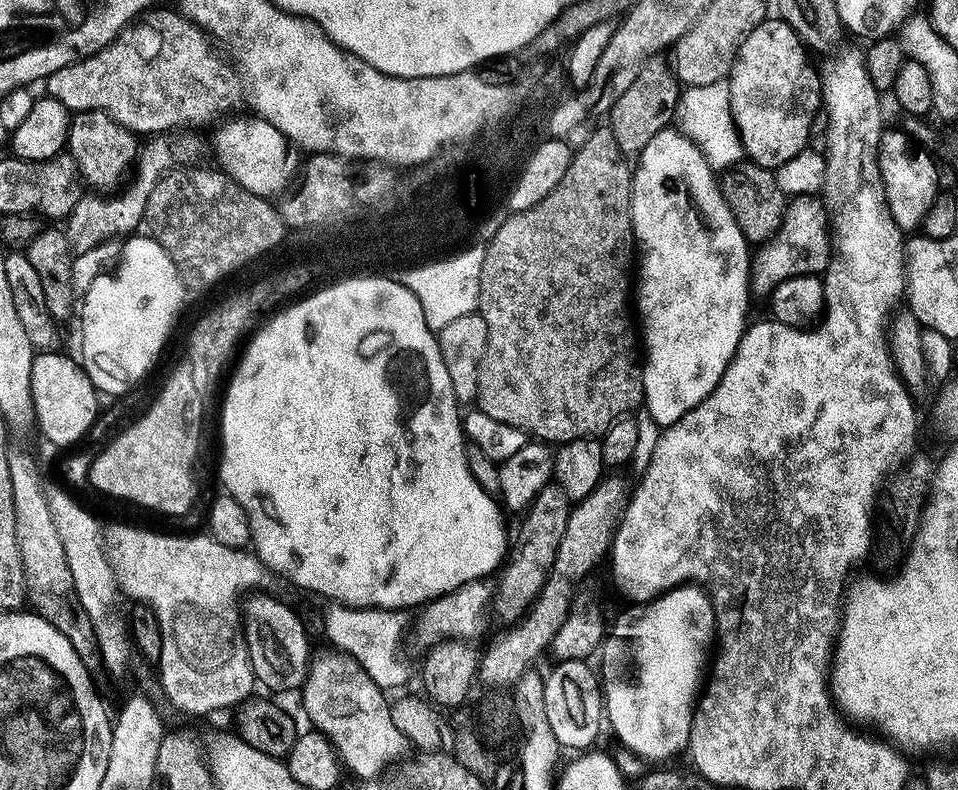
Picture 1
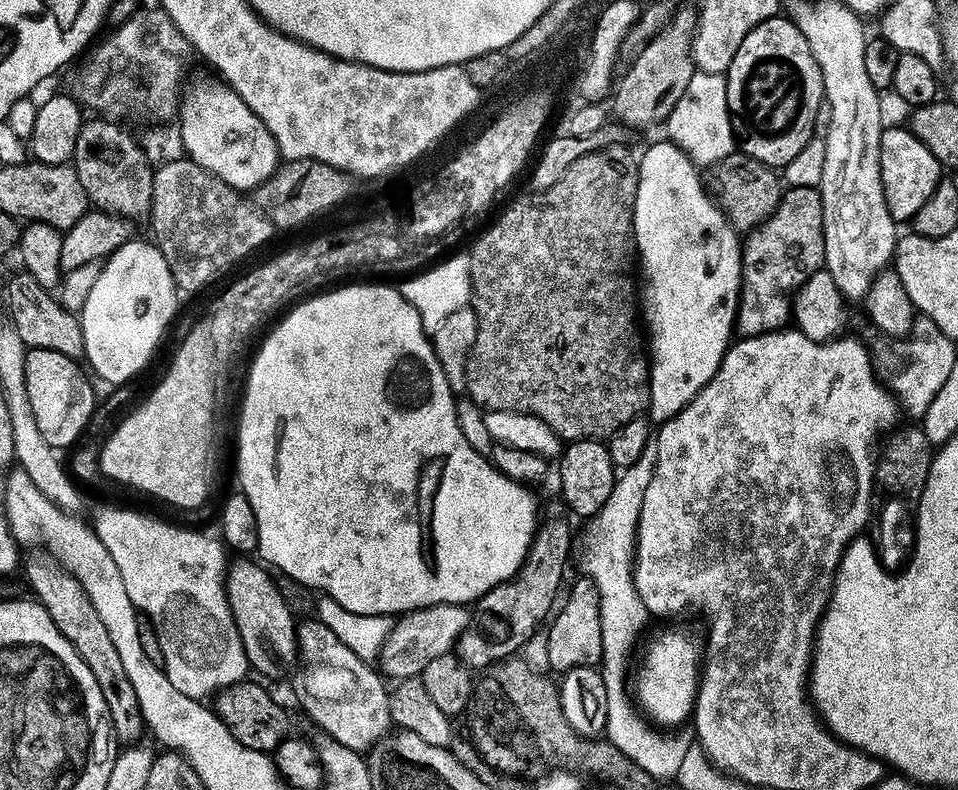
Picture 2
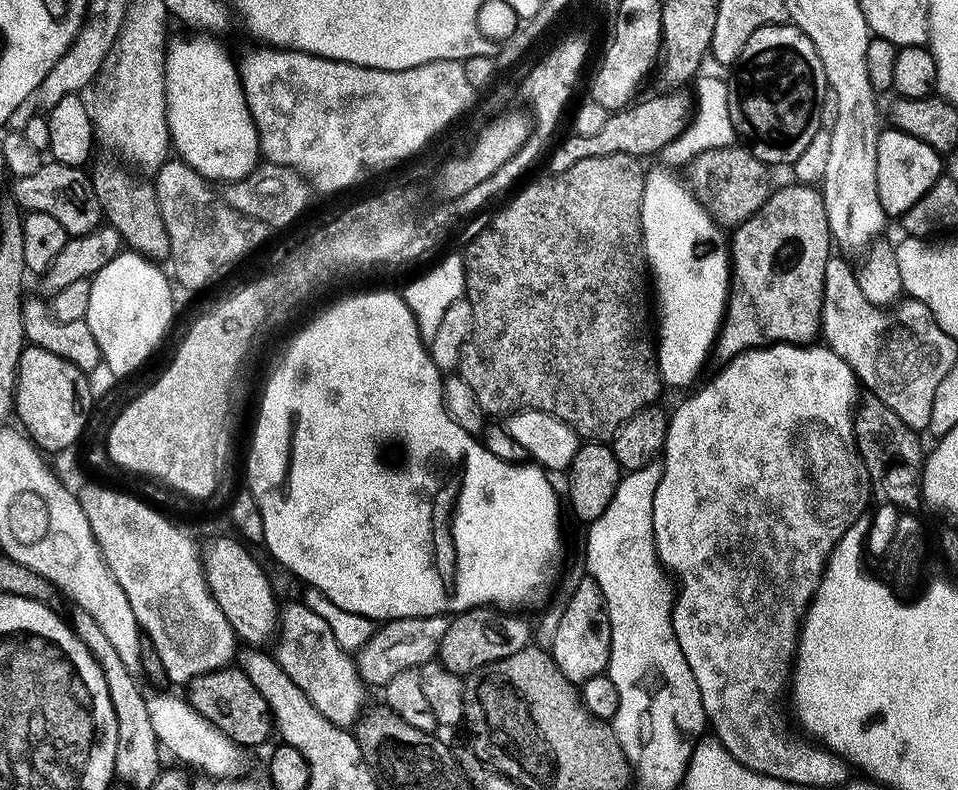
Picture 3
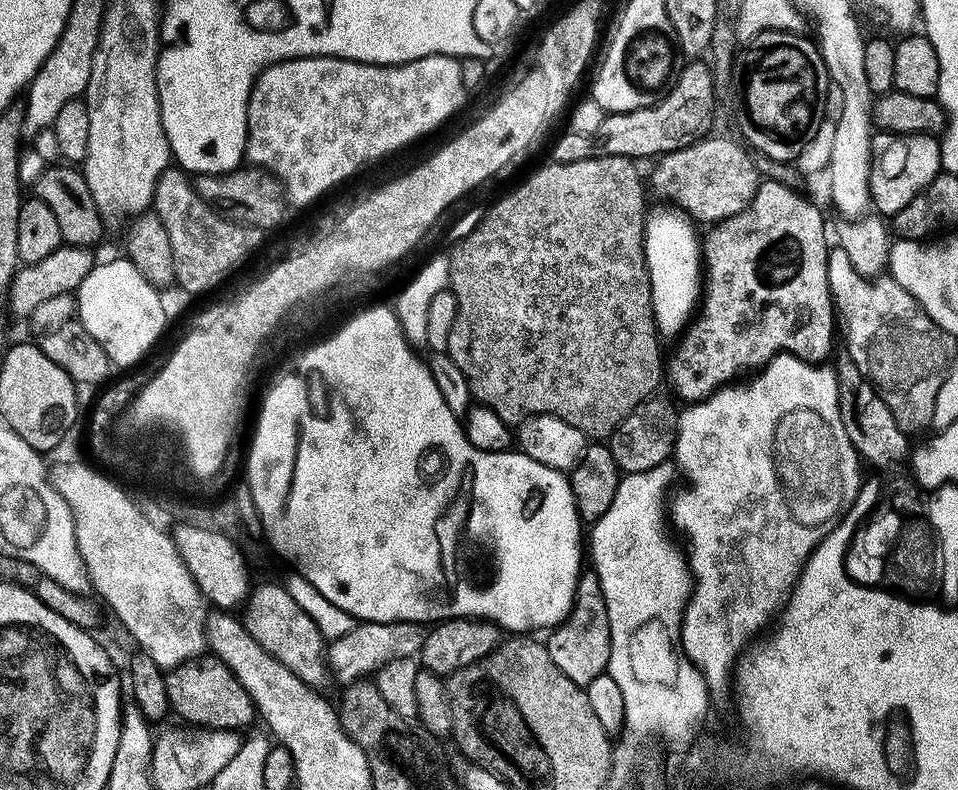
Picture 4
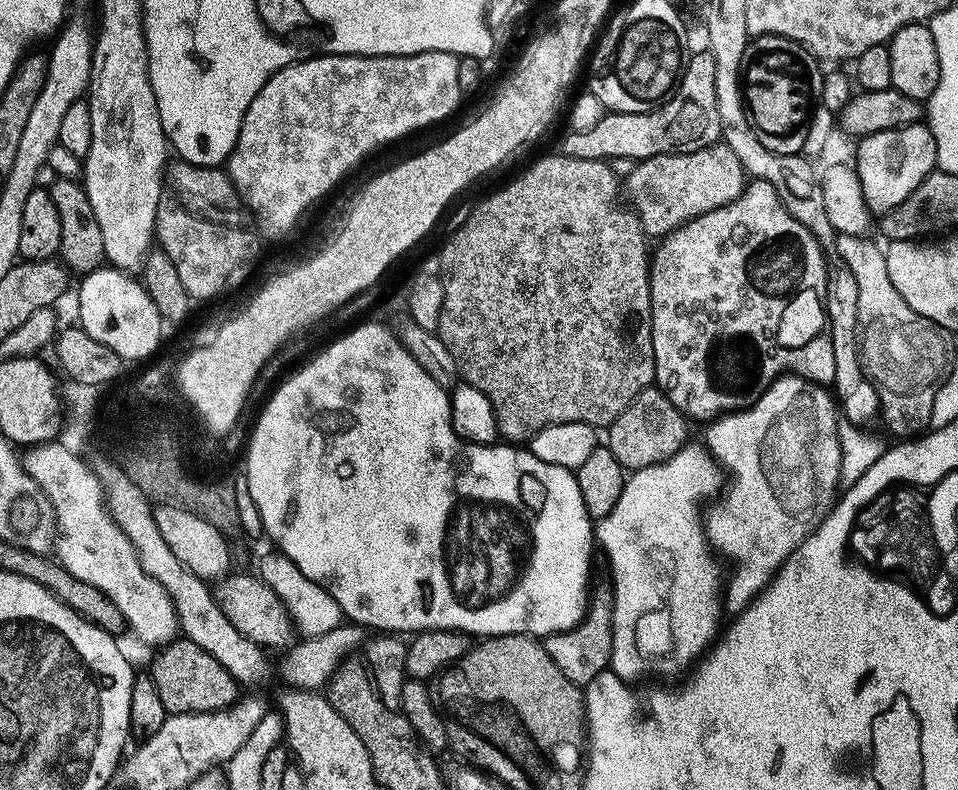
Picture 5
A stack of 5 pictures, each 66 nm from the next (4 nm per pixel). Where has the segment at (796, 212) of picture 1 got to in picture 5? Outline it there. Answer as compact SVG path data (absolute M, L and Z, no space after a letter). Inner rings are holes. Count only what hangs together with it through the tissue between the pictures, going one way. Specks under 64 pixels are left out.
M753 179L733 204L727 204L713 212L695 216L687 224L681 224L679 228L667 233L659 241L659 244L660 249L657 252L655 249L654 252L654 276L658 283L652 293L652 341L654 342L654 362L656 363L654 384L673 406L684 413L685 417L715 416L716 418L721 414L739 412L739 410L755 404L761 393L764 392L766 382L773 381L788 369L792 374L815 384L823 386L832 384L834 378L832 338L827 334L822 334L826 328L824 287L828 281L825 249L807 226L798 222L786 211L784 203L780 201L780 195L774 190L774 186L770 186L770 182Z

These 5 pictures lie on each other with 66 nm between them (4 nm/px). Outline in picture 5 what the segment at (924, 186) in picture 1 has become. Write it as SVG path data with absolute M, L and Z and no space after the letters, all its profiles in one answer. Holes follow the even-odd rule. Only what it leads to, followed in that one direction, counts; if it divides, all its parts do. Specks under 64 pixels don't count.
M924 122L875 132L863 137L859 144L854 163L862 182L866 206L872 214L889 212L906 202L906 198L910 198L910 194L914 194L914 190L918 190L920 183L937 167L934 134Z

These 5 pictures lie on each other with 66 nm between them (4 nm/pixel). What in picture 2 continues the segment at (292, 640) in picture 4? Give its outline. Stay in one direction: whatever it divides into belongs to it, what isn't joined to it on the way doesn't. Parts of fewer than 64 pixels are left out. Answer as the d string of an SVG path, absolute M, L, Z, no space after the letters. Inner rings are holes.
M304 618L299 621L296 629L296 655L298 663L291 673L292 692L298 703L304 707L304 712L320 727L325 736L334 738L340 745L355 752L365 753L387 735L393 727L390 718L389 689L385 688L381 673L367 661L358 658L356 654L319 618Z

